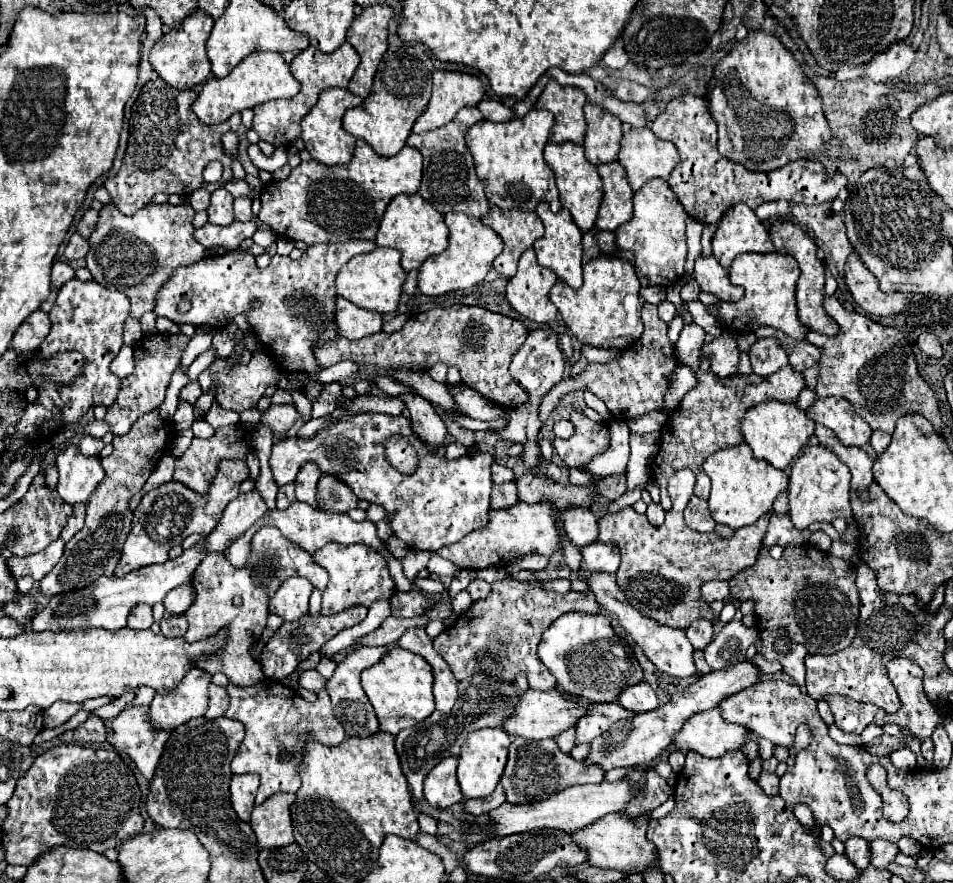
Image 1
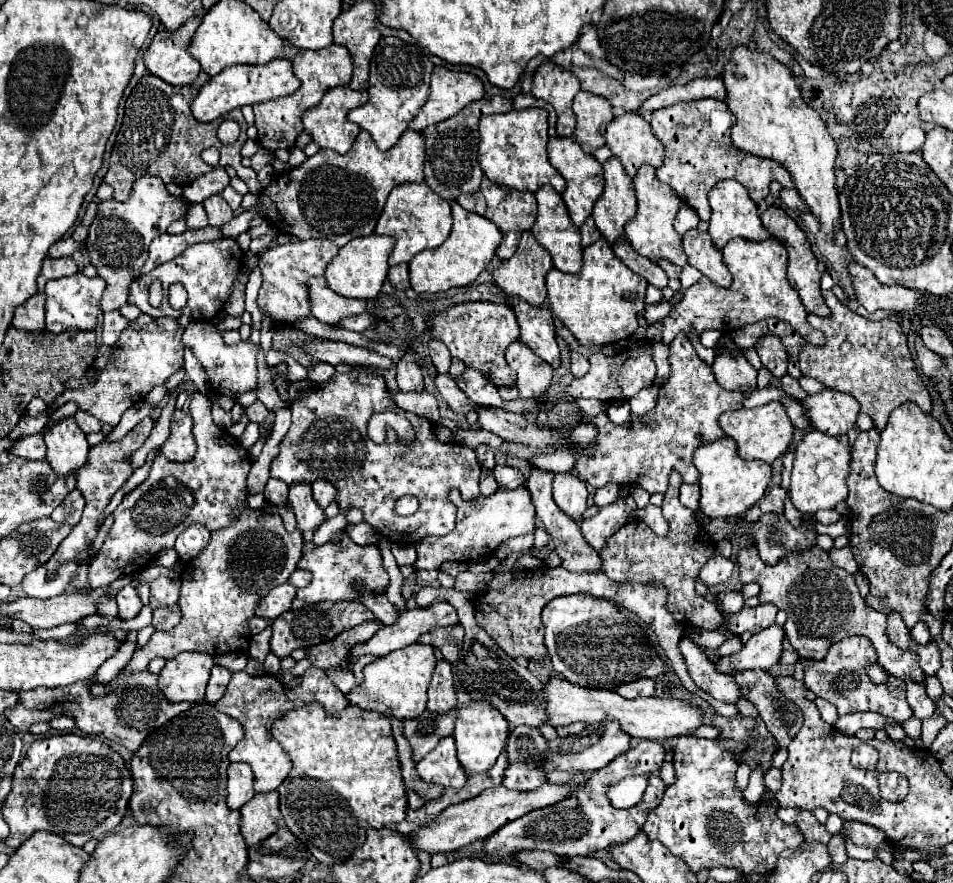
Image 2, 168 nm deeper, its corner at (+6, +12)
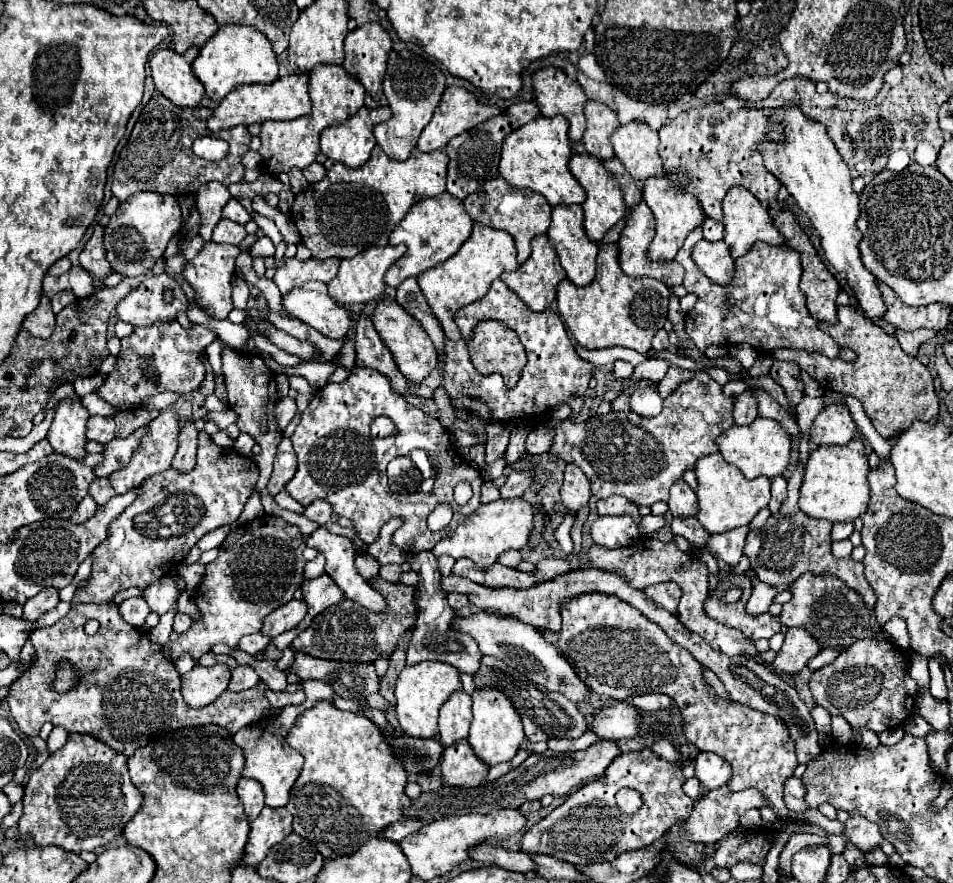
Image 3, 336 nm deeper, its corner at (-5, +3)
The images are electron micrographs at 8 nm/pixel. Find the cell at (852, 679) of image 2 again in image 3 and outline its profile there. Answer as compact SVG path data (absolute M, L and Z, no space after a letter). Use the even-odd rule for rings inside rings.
M860 639L852 647L844 649L832 665L826 665L812 673L810 691L814 701L830 711L830 715L842 715L854 729L872 729L880 733L884 729L900 727L914 713L916 683L908 673L908 659L902 651L896 651L892 643L878 639Z

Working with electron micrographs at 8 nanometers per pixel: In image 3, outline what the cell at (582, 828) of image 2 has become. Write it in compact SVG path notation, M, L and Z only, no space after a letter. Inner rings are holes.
M652 749L624 753L616 759L616 763L612 763L612 767L608 767L604 779L584 785L584 789L570 795L550 815L532 825L532 829L528 829L522 837L520 851L528 855L550 855L572 865L590 865L612 861L626 851L644 849L652 845L652 841L660 839L672 823L686 819L692 811L694 801L682 791L684 779L680 765L668 763ZM622 787L632 787L644 797L644 805L638 813L620 813L614 795Z

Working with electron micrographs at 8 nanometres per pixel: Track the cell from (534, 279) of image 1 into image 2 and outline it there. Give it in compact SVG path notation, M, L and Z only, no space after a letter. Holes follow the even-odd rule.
M525 232L519 240L517 252L509 258L503 260L495 270L493 270L493 282L497 286L501 286L503 290L507 290L513 296L519 296L521 300L525 300L531 306L541 306L547 298L547 288L545 288L545 276L547 272L553 268L551 256L549 252L533 238L531 232Z

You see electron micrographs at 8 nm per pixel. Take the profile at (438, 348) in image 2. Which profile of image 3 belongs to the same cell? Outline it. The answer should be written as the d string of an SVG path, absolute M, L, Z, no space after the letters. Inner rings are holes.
M474 223L470 237L458 249L456 255L452 255L444 263L418 275L420 289L426 297L432 313L442 323L446 339L450 339L450 341L460 339L460 329L454 323L456 311L482 299L488 293L494 279L498 279L506 271L514 271L516 267L518 267L518 261L516 261L516 247L514 247L512 237L506 231L498 231L498 229L486 227L482 223Z

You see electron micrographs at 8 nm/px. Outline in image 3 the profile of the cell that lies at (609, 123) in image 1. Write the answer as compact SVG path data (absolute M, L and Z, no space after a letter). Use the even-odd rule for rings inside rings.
M588 101L584 107L584 115L586 131L582 141L586 145L586 151L598 159L612 159L614 149L610 143L610 135L620 127L618 115L602 101Z

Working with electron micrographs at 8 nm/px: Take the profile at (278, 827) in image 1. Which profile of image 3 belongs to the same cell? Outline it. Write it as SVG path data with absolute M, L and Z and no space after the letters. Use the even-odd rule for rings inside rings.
M264 807L256 821L250 823L250 837L246 843L246 855L242 863L256 867L270 847L280 843L292 833L292 815L286 807Z

